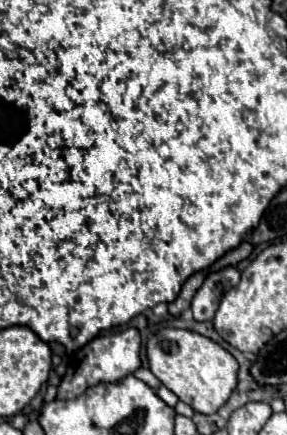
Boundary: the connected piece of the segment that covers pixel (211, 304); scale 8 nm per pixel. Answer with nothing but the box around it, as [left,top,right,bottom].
[191,267,239,321]

